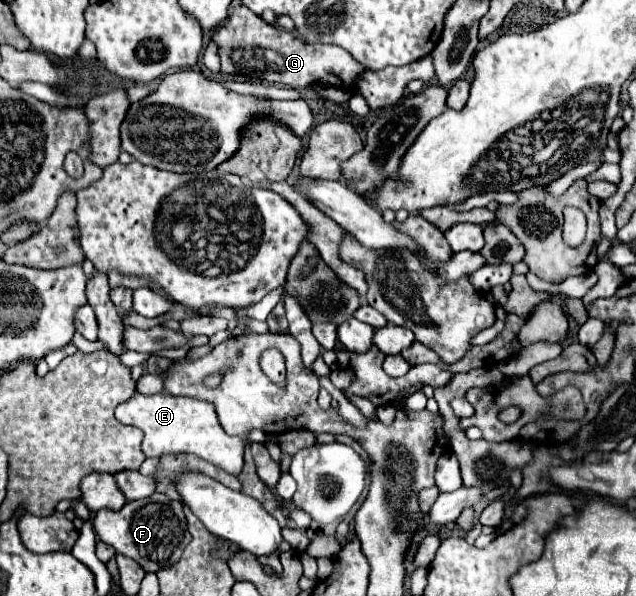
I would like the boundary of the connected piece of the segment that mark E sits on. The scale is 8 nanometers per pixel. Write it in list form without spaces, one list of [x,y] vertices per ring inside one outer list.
[[[134,394],[128,402],[122,402],[116,408],[116,418],[122,424],[136,426],[144,432],[142,452],[150,458],[160,458],[162,454],[190,452],[196,454],[230,474],[240,474],[244,466],[244,440],[236,436],[228,436],[220,426],[214,406],[210,402],[202,402],[188,396],[172,396],[172,394]]]

